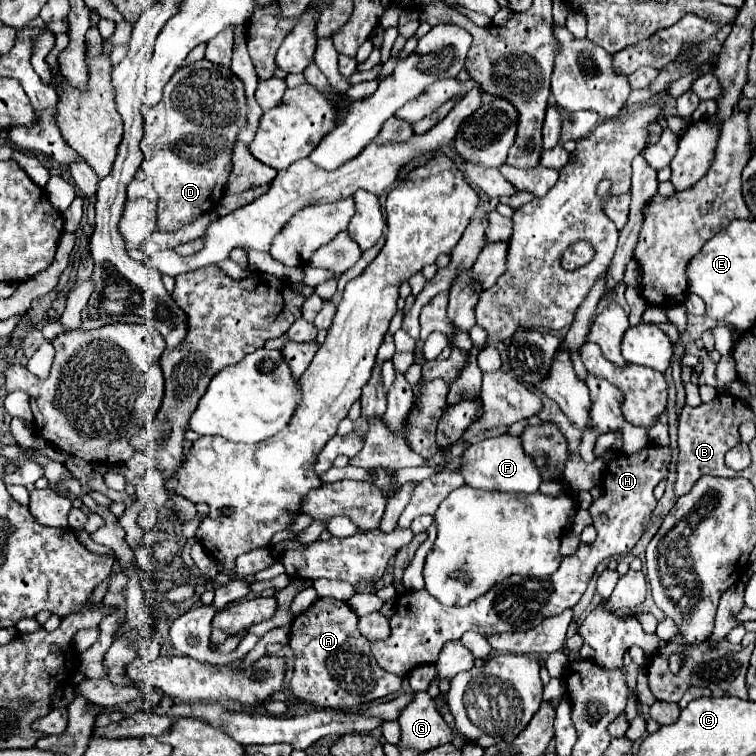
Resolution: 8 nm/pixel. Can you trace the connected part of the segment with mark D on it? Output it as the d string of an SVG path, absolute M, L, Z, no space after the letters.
M201 60L201 76L199 66L191 64L173 74L169 86L165 86L165 94L161 102L143 116L143 138L139 148L143 152L141 170L147 174L147 180L159 194L157 200L157 230L159 232L175 232L187 224L191 224L197 216L211 210L221 198L225 190L225 182L231 172L231 146L239 128L245 126L247 102L243 92L243 82L231 72L227 66L217 66L213 62Z

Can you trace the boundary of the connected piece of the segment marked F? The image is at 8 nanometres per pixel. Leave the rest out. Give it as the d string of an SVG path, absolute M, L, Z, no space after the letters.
M501 434L495 438L485 438L477 444L471 444L461 458L455 458L449 462L449 466L443 466L441 470L461 470L465 484L481 490L501 490L501 492L521 492L521 494L533 494L539 490L541 474L537 472L535 462L525 454L521 440L517 436Z

